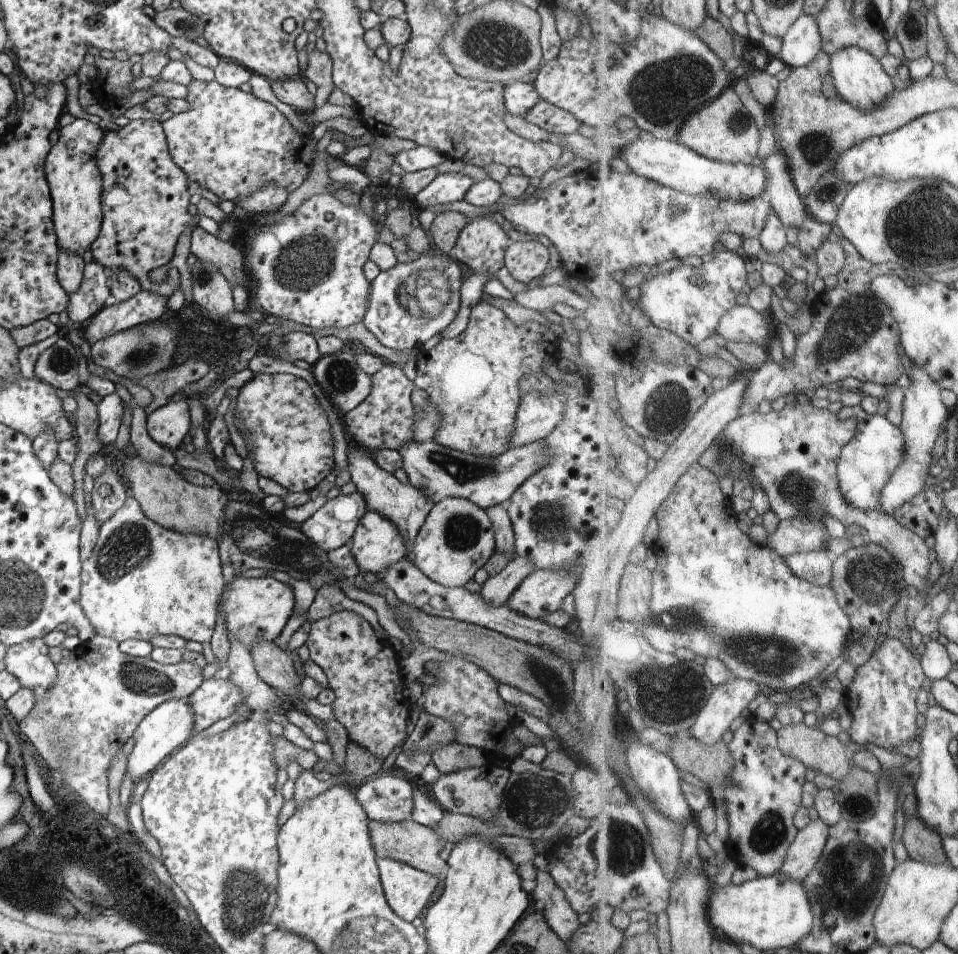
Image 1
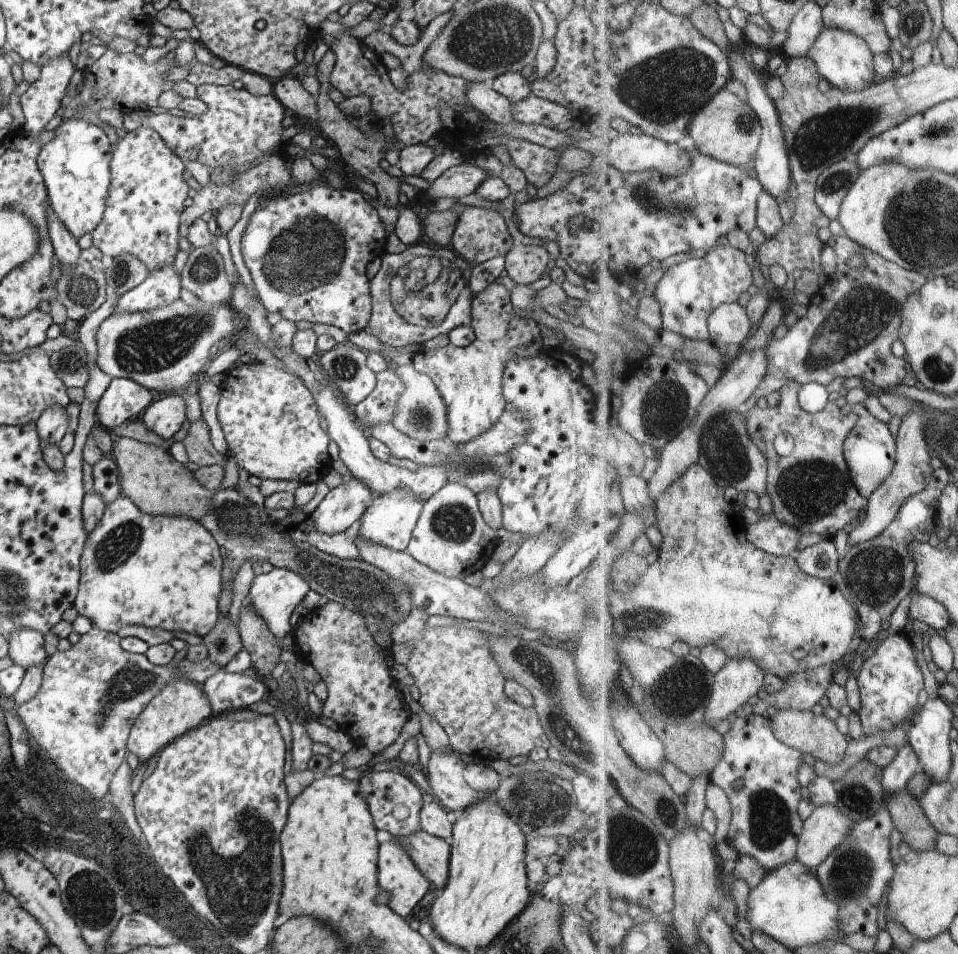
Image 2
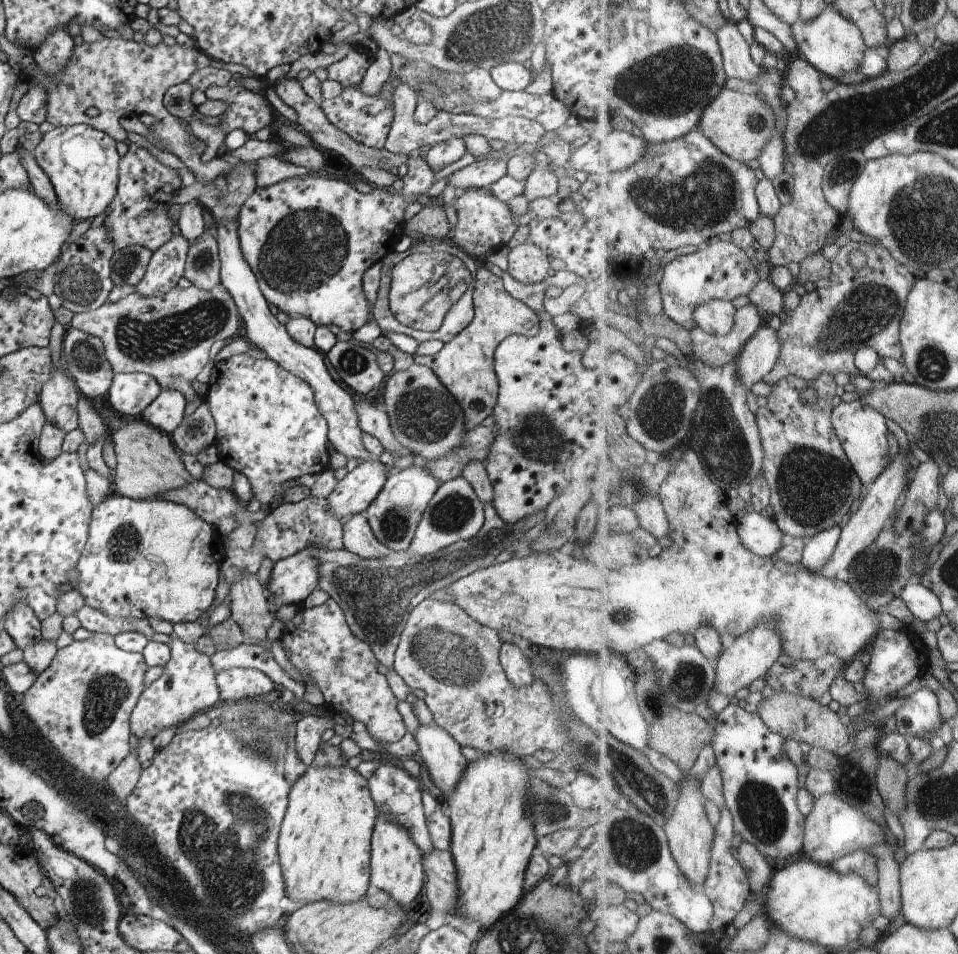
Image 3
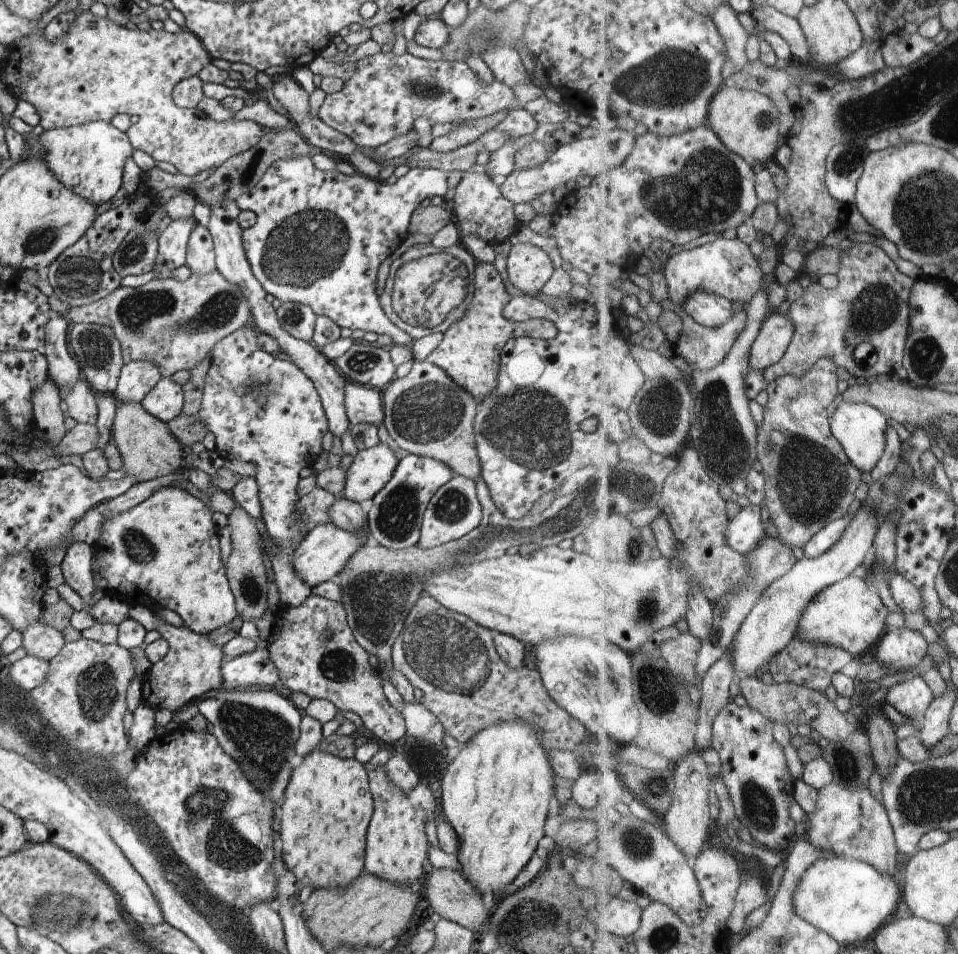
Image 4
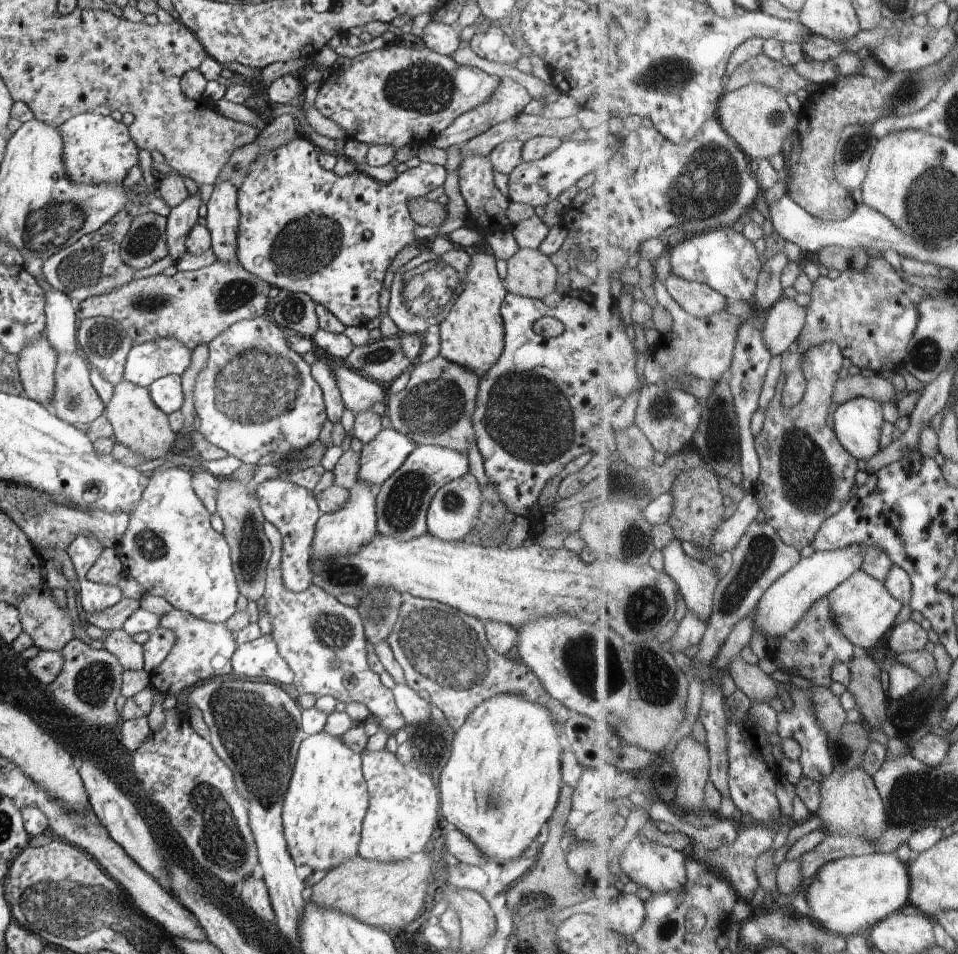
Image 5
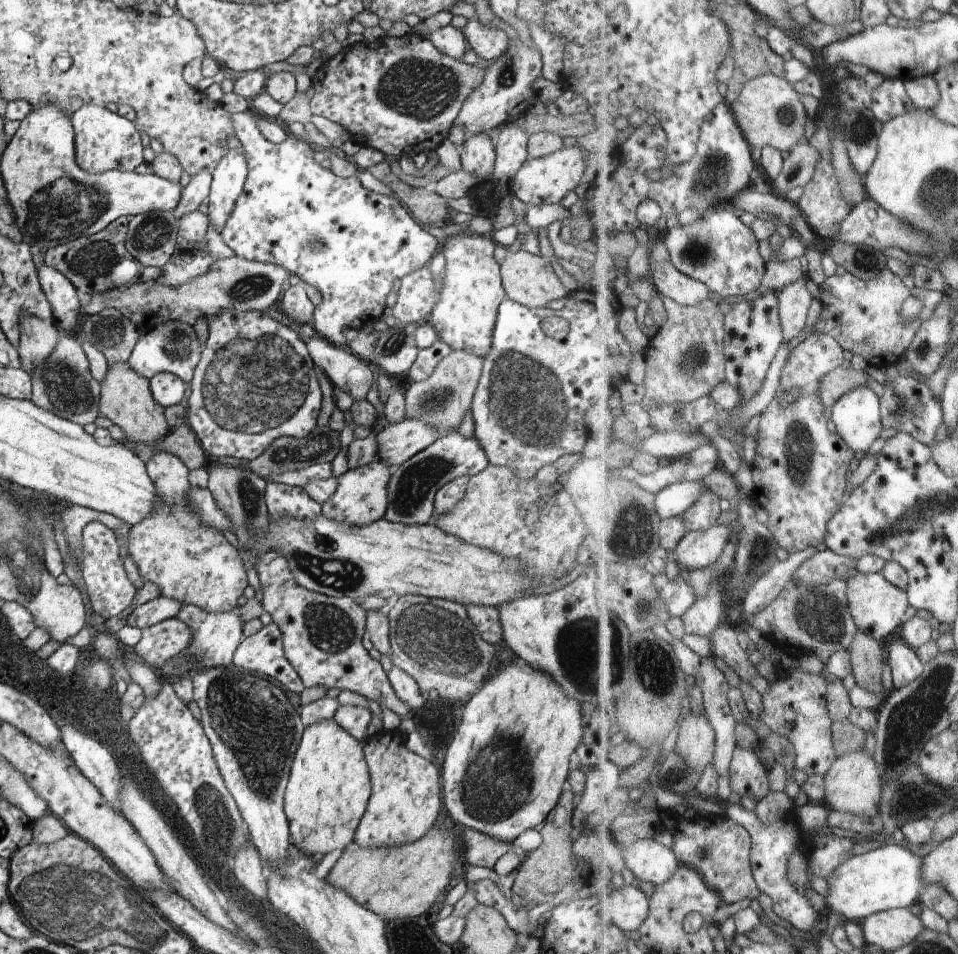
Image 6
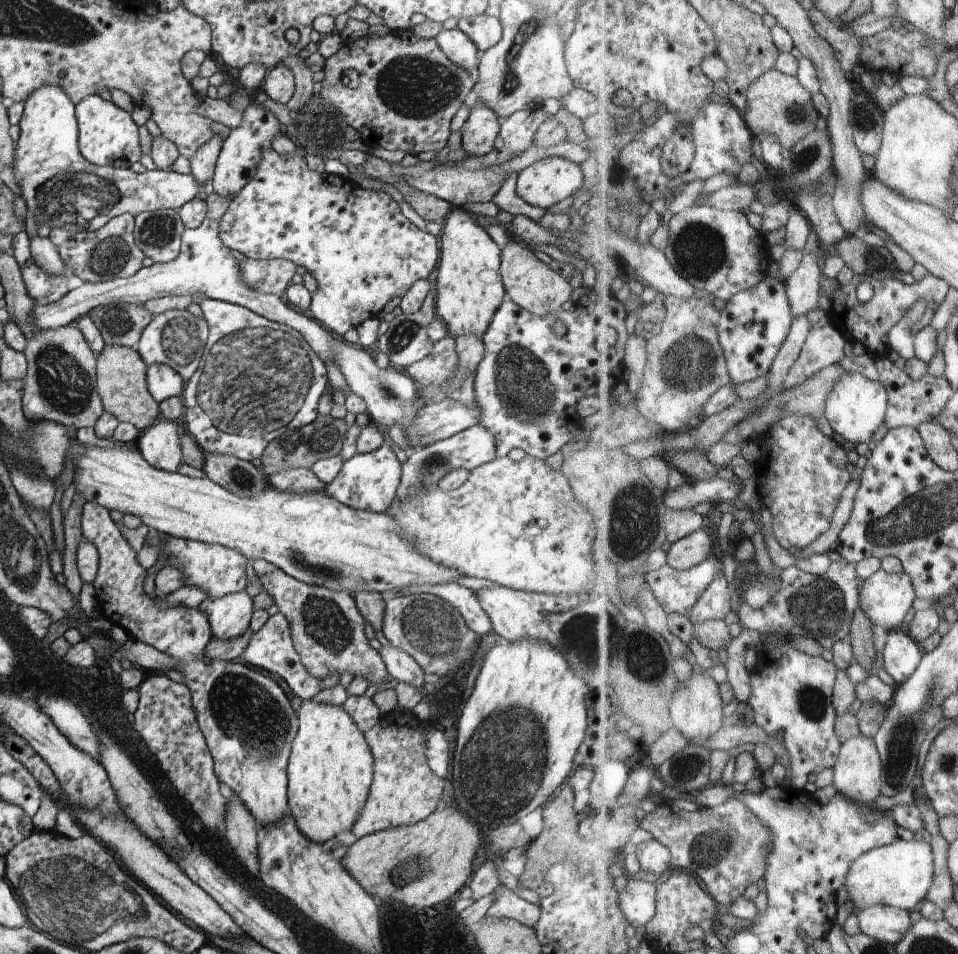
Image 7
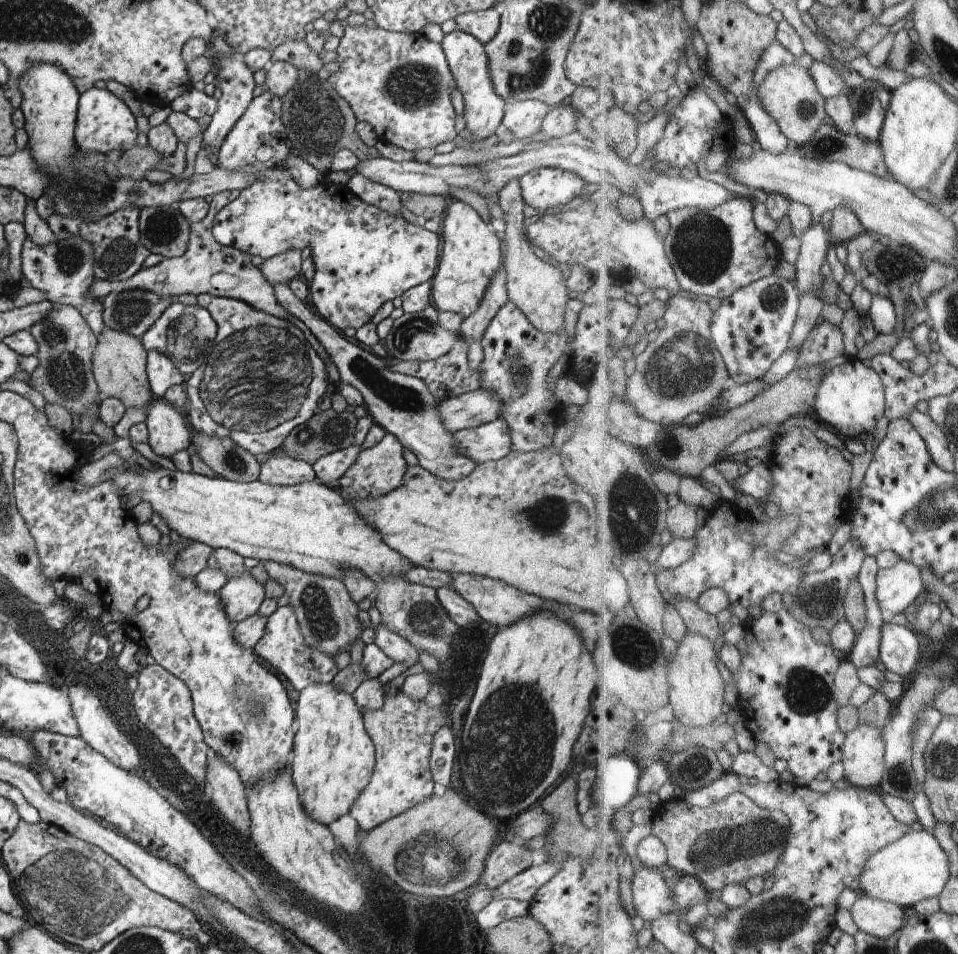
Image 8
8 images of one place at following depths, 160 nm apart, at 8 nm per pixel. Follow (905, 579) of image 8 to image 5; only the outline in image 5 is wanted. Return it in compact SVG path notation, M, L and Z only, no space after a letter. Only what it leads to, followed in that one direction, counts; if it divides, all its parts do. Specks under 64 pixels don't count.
M864 569L829 594L832 608L836 614L835 621L843 633L862 651L878 646L892 628L897 627L898 614L904 610L904 603L896 598L887 588L887 583L872 576Z

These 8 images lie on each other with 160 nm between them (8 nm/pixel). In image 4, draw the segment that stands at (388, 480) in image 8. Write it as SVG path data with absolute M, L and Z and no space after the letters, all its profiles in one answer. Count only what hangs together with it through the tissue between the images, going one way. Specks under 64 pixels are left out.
M332 522L318 525L309 530L292 553L291 565L302 581L312 589L326 580L335 580L337 574L346 566L350 557L371 539L338 528Z

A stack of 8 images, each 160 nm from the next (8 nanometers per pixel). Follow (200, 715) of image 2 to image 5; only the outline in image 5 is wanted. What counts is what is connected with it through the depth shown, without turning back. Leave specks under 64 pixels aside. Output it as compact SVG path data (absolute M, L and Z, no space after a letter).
M172 609L161 617L159 627L170 629L176 635L176 640L168 656L150 672L150 687L158 693L177 697L209 678L231 673L231 656L237 647L236 634L230 632L225 623L209 623L180 609Z

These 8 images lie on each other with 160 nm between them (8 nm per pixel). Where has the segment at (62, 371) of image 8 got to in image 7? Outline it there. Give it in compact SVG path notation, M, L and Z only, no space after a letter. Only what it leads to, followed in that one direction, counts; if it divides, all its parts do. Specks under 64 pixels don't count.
M64 325L38 332L28 340L23 353L27 360L27 375L24 378L22 406L28 420L46 419L77 429L94 426L104 411L100 395L96 390L97 358L79 327Z

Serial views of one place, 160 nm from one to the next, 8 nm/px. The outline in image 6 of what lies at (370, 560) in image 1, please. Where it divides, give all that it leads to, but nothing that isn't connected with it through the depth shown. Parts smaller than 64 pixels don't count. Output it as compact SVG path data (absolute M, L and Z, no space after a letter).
M459 432L440 436L430 446L392 470L387 486L388 506L383 516L403 525L425 525L431 522L436 493L448 481L474 476L489 465L485 452L475 437L464 438Z

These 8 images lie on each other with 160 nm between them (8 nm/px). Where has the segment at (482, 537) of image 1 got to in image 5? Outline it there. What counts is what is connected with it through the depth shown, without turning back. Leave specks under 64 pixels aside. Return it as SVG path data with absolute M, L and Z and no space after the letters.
M471 473L450 481L436 492L427 512L427 533L443 541L462 541L476 524L480 486Z

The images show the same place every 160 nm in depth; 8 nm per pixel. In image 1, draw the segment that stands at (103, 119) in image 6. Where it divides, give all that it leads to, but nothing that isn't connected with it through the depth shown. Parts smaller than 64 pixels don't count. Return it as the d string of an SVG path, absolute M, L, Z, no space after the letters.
M75 119L71 124L58 129L58 142L51 146L45 160L45 175L52 197L57 247L83 256L90 244L98 238L103 221L103 182L96 166L95 154L106 129L103 124L98 125L86 119Z

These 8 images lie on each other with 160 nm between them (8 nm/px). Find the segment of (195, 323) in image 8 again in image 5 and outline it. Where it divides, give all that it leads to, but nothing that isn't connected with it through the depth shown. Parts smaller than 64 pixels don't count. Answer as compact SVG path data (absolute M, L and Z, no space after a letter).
M158 339L131 347L128 353L123 379L134 386L148 388L153 382L166 375L177 374L179 377L190 364L192 351L189 351L176 339Z

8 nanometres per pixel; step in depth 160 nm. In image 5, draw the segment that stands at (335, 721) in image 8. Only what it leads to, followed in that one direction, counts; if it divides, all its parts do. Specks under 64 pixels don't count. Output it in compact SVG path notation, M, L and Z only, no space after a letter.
M326 731L304 738L284 795L281 816L287 849L294 864L308 864L313 872L330 871L356 858L368 807L361 753L354 752Z

